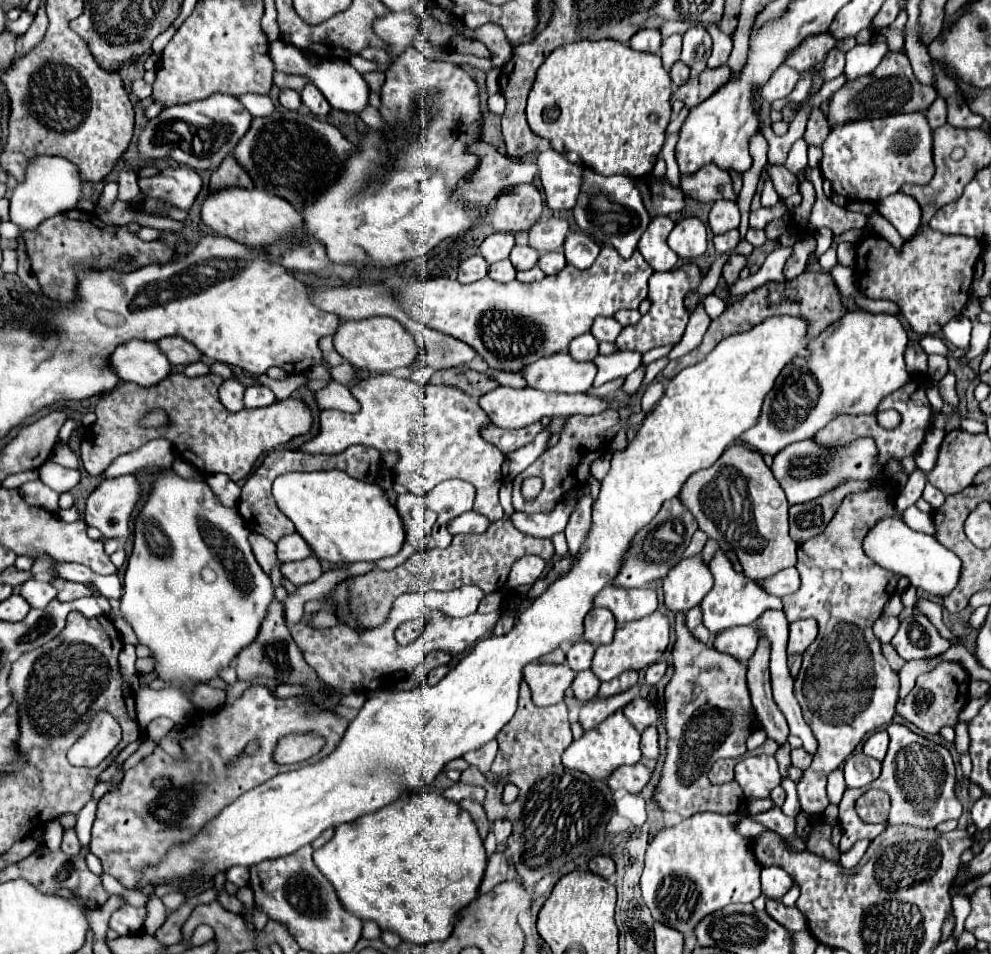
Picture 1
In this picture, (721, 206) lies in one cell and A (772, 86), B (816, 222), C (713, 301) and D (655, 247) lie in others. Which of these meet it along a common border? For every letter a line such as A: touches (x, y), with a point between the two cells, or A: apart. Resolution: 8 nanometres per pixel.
A: apart
B: apart
C: apart
D: apart

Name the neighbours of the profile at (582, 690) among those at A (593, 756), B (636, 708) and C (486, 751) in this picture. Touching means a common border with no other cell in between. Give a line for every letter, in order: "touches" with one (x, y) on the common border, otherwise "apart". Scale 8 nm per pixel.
A: apart
B: apart
C: apart

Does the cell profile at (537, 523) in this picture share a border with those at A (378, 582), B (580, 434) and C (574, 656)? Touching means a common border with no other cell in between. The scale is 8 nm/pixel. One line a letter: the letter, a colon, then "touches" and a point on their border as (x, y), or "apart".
A: touches (525, 532)
B: touches (536, 511)
C: apart

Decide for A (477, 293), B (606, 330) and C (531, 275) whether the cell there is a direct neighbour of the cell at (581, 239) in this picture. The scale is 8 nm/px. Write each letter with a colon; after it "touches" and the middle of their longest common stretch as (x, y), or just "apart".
A: touches (589, 266)
B: apart
C: apart

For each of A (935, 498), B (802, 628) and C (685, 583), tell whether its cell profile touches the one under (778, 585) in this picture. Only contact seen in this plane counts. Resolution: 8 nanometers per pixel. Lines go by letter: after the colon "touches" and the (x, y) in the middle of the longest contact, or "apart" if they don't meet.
A: apart
B: apart
C: apart

